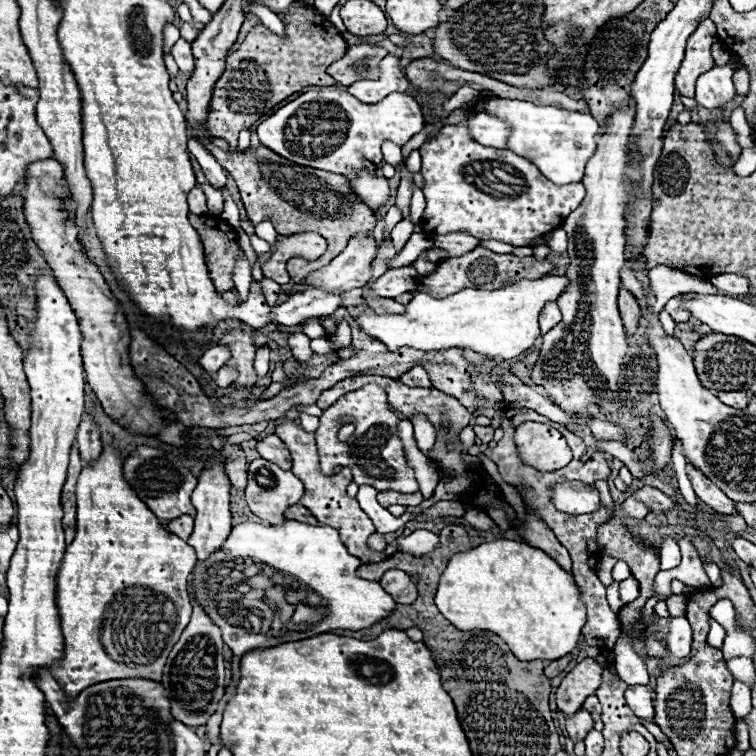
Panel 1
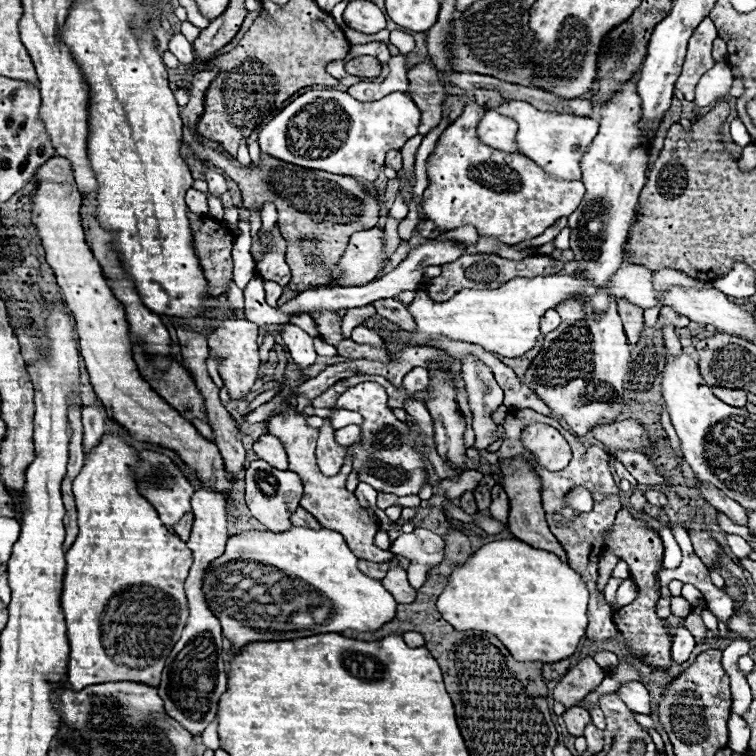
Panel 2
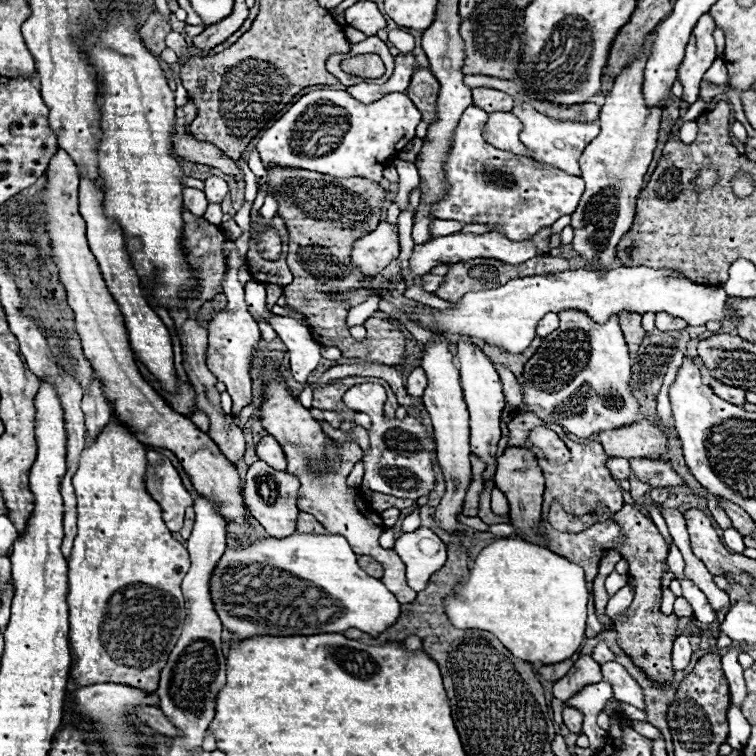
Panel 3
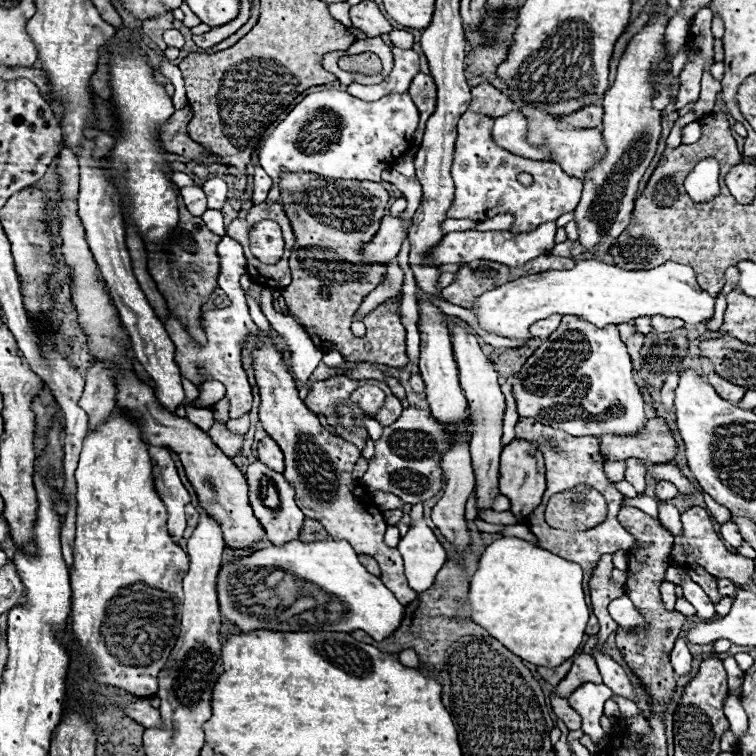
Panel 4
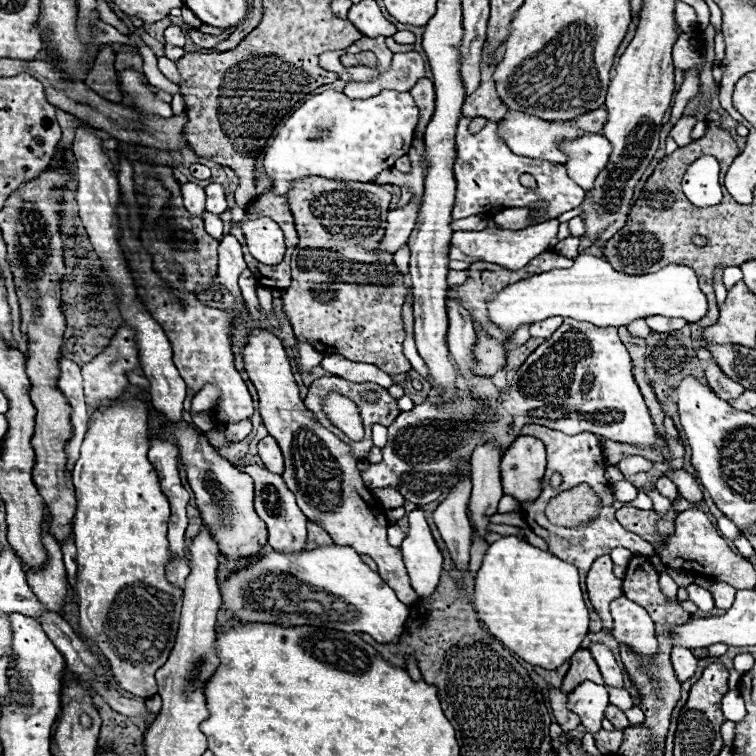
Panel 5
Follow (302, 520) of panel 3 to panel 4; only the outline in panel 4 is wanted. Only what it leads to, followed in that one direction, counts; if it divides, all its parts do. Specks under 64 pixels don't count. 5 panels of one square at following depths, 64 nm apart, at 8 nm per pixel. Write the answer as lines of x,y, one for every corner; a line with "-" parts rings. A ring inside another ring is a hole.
306,518
304,530
302,530
302,540
328,540
328,532
324,530
324,526
320,522

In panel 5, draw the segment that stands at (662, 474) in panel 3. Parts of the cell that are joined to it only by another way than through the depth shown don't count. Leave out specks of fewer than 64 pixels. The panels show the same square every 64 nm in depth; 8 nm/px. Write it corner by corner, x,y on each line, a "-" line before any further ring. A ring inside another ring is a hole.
670,470
668,476
670,476
670,478
674,480
674,484
678,486
680,496
686,498
688,502
698,504
698,502
704,500
704,496
702,496
702,484
700,484
694,476
690,476
686,470

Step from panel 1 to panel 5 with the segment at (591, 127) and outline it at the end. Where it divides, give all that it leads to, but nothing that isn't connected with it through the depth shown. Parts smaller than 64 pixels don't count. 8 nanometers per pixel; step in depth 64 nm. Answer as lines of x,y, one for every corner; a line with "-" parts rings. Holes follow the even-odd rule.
584,134
582,138
564,144
562,150
570,156
570,160
566,162
568,176
588,192
592,190
600,168
606,168
612,144
600,134

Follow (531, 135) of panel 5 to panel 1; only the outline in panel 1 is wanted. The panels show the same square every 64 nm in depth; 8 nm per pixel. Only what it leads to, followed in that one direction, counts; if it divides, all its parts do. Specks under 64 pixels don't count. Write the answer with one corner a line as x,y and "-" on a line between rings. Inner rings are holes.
480,112
476,114
472,120
470,120
470,132
472,132
472,138
484,146
492,146
492,148
508,148
508,136
510,136
510,128
504,120
492,116
492,114
486,114
486,112

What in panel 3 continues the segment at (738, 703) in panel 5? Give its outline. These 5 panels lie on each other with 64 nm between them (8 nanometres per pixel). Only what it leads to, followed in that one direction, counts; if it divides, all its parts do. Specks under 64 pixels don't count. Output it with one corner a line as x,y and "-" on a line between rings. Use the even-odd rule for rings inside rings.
730,702
730,708
728,708
728,720
730,720
730,736
728,736
728,744
734,748
734,750
740,750
744,746
744,742
748,740
750,736
750,730
744,722
744,716
740,712
738,706
734,706

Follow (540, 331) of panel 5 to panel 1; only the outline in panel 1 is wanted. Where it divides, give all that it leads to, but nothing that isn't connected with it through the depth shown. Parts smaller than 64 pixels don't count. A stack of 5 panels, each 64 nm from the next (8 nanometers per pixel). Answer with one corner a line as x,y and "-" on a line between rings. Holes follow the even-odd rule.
556,302
546,304
544,310
540,312
540,330
542,330
542,334
548,332
548,330
552,330
558,322
560,322
560,310
558,310

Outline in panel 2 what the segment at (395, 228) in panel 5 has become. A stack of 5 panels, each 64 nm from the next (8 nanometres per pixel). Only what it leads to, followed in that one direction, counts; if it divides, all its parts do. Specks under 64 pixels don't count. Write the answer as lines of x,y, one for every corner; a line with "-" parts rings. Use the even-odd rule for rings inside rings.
372,228
356,232
350,238
350,244
344,256
338,262
340,270
340,284
342,286
360,286
372,282
386,260
384,250
384,230

